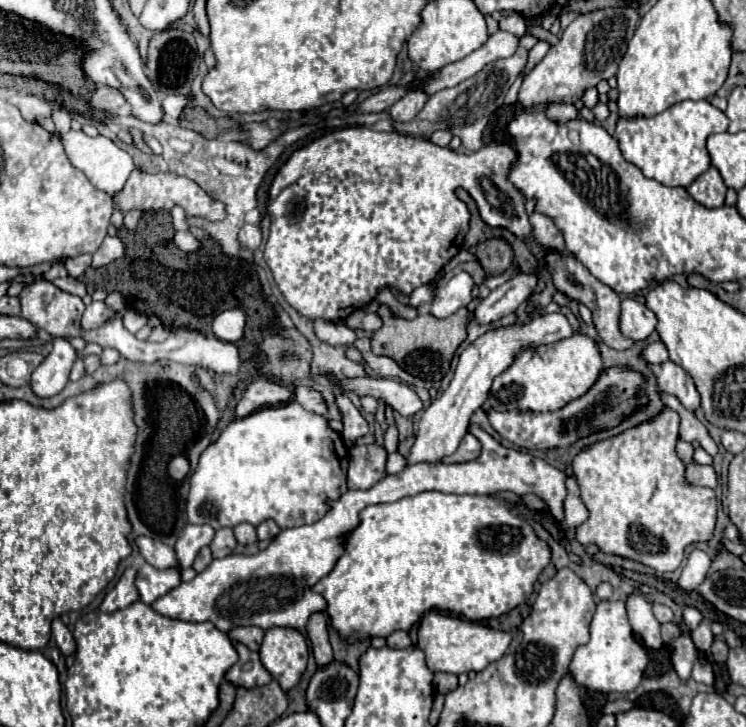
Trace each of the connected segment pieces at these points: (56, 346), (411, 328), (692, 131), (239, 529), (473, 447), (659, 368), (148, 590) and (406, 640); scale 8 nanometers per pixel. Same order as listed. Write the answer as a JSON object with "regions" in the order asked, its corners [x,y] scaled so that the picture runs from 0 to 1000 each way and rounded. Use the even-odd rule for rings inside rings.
{"regions":[[[[71,466],[71,483],[42,516],[42,532],[52,546],[71,546],[82,541],[92,524],[92,510],[103,494],[101,480],[84,466]]],[[[519,420],[508,422],[508,436],[513,442],[513,450],[500,458],[497,477],[503,488],[521,488],[527,491],[543,510],[554,513],[556,519],[567,519],[572,524],[588,524],[594,513],[599,510],[607,486],[613,483],[615,472],[626,464],[626,433],[629,428],[618,422],[613,431],[607,431],[599,439],[583,439],[575,431],[559,433],[556,439],[540,439],[529,436]]],[[[916,139],[870,164],[830,164],[827,194],[832,199],[835,216],[857,230],[865,243],[878,246],[894,257],[924,257],[953,227],[945,202],[948,188],[953,183],[969,183],[975,175],[975,158],[950,139]]],[[[323,719],[323,722],[318,722],[318,725],[312,728],[312,733],[315,733],[318,747],[331,750],[331,747],[342,747],[342,744],[345,744],[345,733],[342,733],[342,725],[339,725],[336,719]]],[[[626,596],[618,604],[613,620],[607,626],[597,629],[594,637],[623,637],[623,634],[634,634],[634,631],[642,629],[642,623],[645,623],[645,609],[631,596]]],[[[902,497],[886,502],[870,502],[870,505],[881,516],[881,527],[891,541],[905,543],[924,565],[932,565],[937,560],[937,543],[932,527],[916,505],[905,502]]],[[[194,774],[189,783],[184,783],[184,796],[181,796],[181,807],[186,813],[186,824],[192,821],[192,827],[197,832],[202,832],[208,824],[213,824],[216,818],[227,816],[232,807],[237,807],[243,802],[240,796],[240,783],[221,783],[213,785],[208,780],[202,780],[200,774]]],[[[527,868],[521,876],[519,876],[519,887],[524,893],[543,893],[551,887],[551,876],[546,868]]]]}

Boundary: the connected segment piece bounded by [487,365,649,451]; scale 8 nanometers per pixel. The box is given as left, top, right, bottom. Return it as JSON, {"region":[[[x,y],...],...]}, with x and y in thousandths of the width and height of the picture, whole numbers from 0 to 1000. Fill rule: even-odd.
{"region":[[[814,505],[808,508],[800,527],[776,549],[763,557],[741,565],[741,568],[714,568],[714,565],[653,565],[658,587],[680,607],[693,615],[704,615],[712,620],[720,618],[741,618],[741,615],[765,615],[782,601],[790,601],[800,593],[811,593],[827,587],[835,576],[846,574],[849,565],[867,557],[870,546],[862,535],[867,519],[857,510],[840,505]]]}

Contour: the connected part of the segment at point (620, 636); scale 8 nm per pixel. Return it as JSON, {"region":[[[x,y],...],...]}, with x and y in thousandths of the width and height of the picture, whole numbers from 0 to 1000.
{"region":[[[806,827],[798,838],[792,865],[792,876],[787,887],[773,890],[768,898],[763,926],[768,934],[773,934],[773,942],[787,950],[803,950],[803,953],[843,953],[849,950],[862,928],[862,920],[870,912],[867,895],[862,887],[857,887],[849,876],[849,865],[840,854],[840,840],[835,827]]]}

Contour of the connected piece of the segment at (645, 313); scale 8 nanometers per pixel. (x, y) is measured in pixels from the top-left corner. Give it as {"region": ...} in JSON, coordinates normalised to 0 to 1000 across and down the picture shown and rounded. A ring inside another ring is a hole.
{"region":[[[840,409],[832,414],[832,458],[849,469],[865,469],[881,447],[881,436],[862,417]]]}

